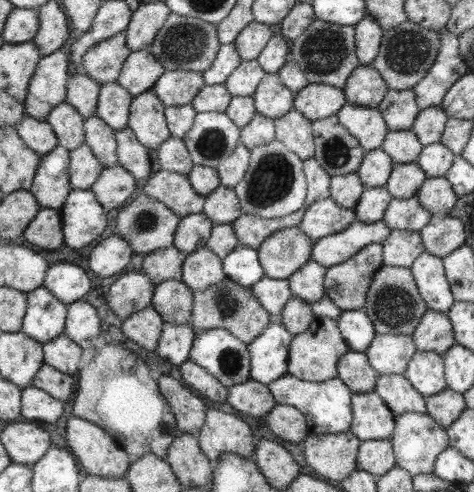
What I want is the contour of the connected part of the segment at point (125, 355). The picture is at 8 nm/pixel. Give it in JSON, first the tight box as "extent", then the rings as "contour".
{"extent":[73,345,183,460],"contour":[[[120,345],[103,346],[97,350],[88,366],[77,372],[79,380],[79,391],[74,398],[73,408],[75,416],[83,417],[85,420],[94,421],[95,424],[103,424],[108,433],[113,434],[116,440],[134,459],[143,459],[150,452],[167,460],[170,446],[183,434],[178,427],[178,420],[172,411],[171,405],[163,396],[158,381],[151,378],[147,364],[135,356],[131,350],[122,348]]]}

